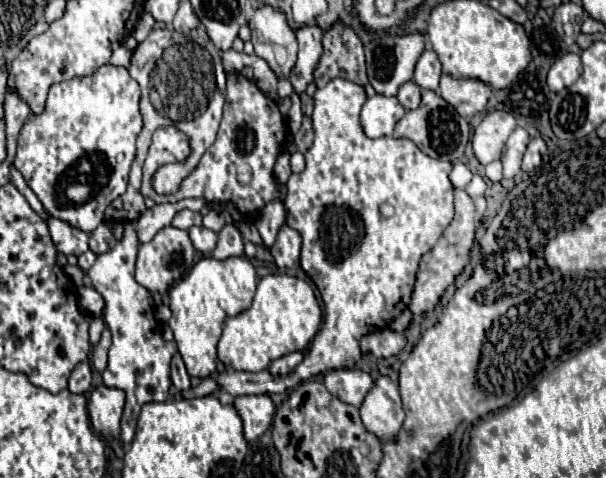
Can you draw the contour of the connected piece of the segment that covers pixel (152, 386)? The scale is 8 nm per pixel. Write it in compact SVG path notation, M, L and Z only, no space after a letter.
M135 222L123 224L123 228L125 236L113 250L97 256L97 262L87 270L87 278L105 300L103 320L113 334L113 344L109 348L109 364L103 372L103 384L121 388L127 394L121 418L121 440L131 444L141 406L147 402L165 402L169 396L169 364L177 352L177 346L161 336L161 326L155 320L153 296L135 280L135 256L139 248Z

